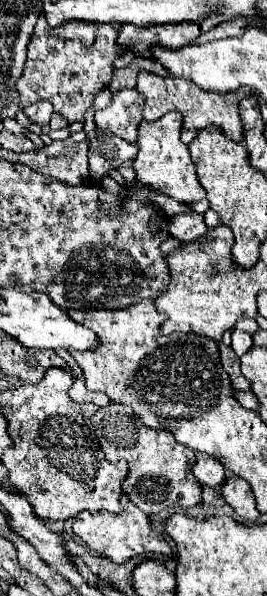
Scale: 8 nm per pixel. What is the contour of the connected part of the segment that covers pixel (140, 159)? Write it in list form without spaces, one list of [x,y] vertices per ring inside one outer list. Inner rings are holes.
[[[167,112],[155,122],[141,122],[139,124],[139,154],[133,160],[133,170],[137,174],[137,180],[143,184],[149,184],[151,188],[171,196],[173,200],[193,204],[203,200],[207,194],[203,192],[203,186],[197,180],[195,166],[189,154],[189,148],[183,146],[179,132],[181,132],[181,116],[177,112]]]

